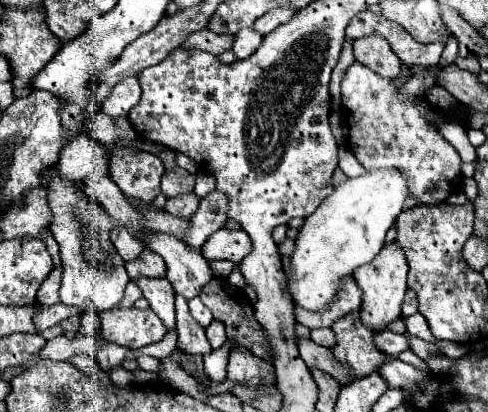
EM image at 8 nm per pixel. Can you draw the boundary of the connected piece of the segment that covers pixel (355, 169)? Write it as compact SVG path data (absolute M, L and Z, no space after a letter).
M339 148L339 162L341 162L341 170L349 176L349 178L357 178L363 176L367 170L359 164L359 160L353 156L351 150L347 148Z

